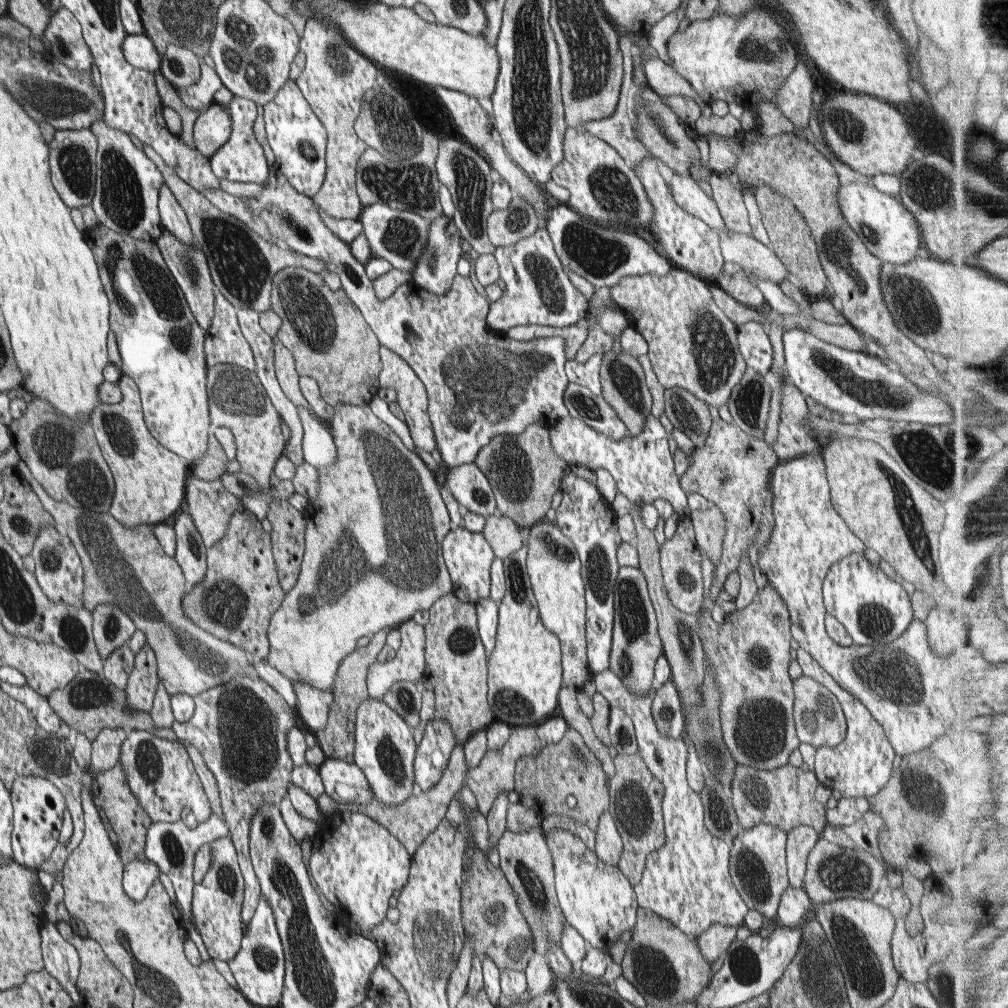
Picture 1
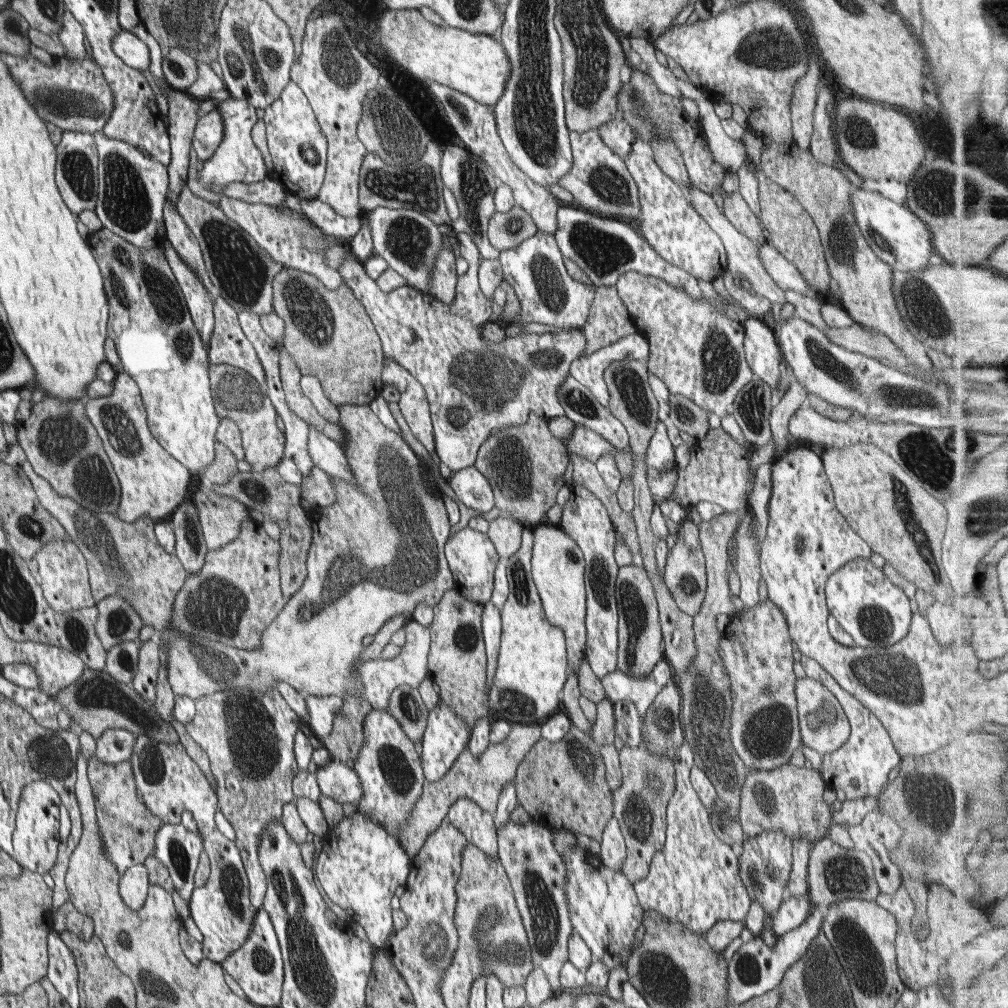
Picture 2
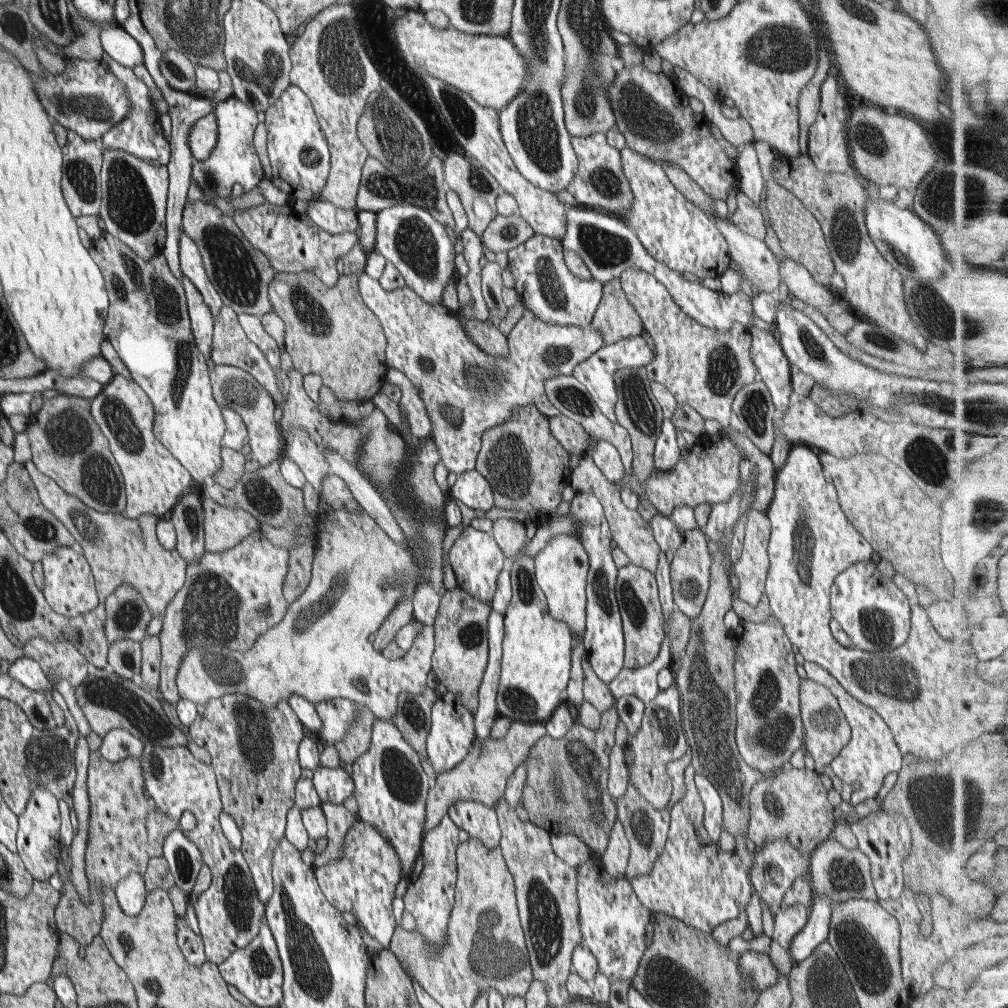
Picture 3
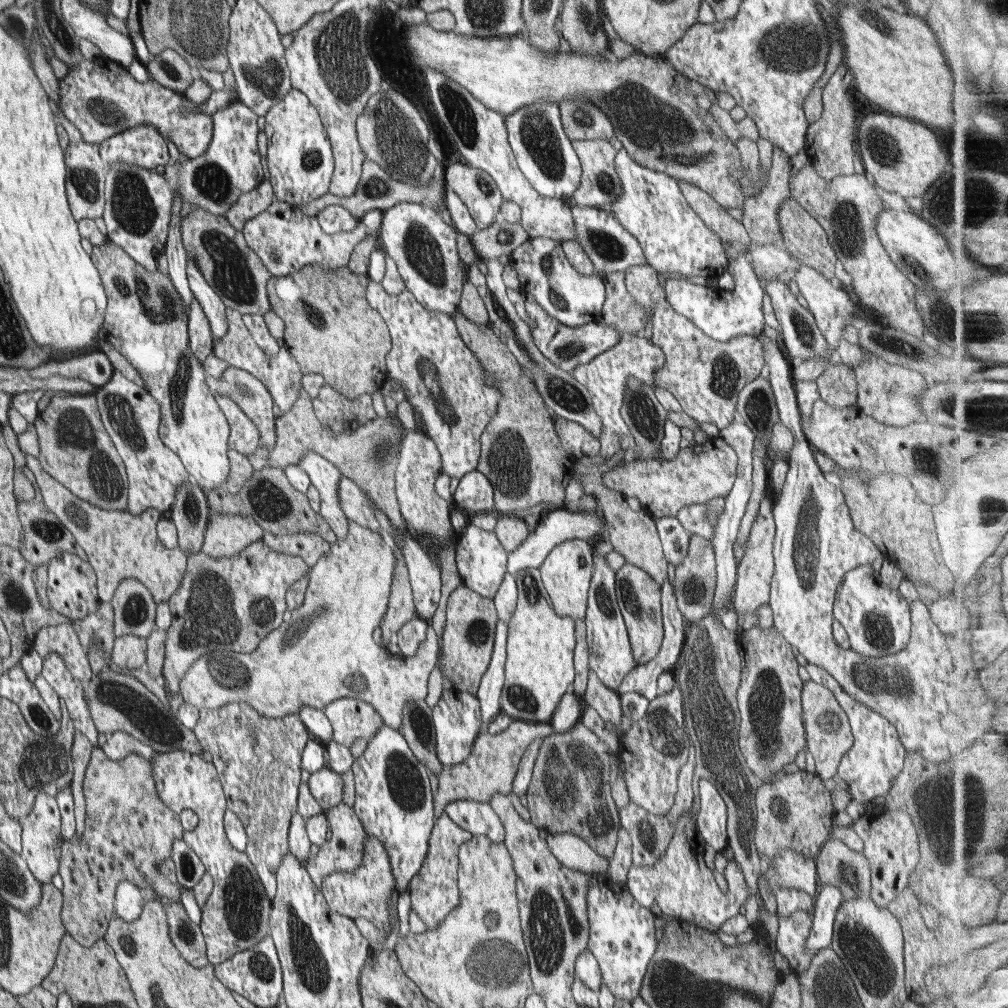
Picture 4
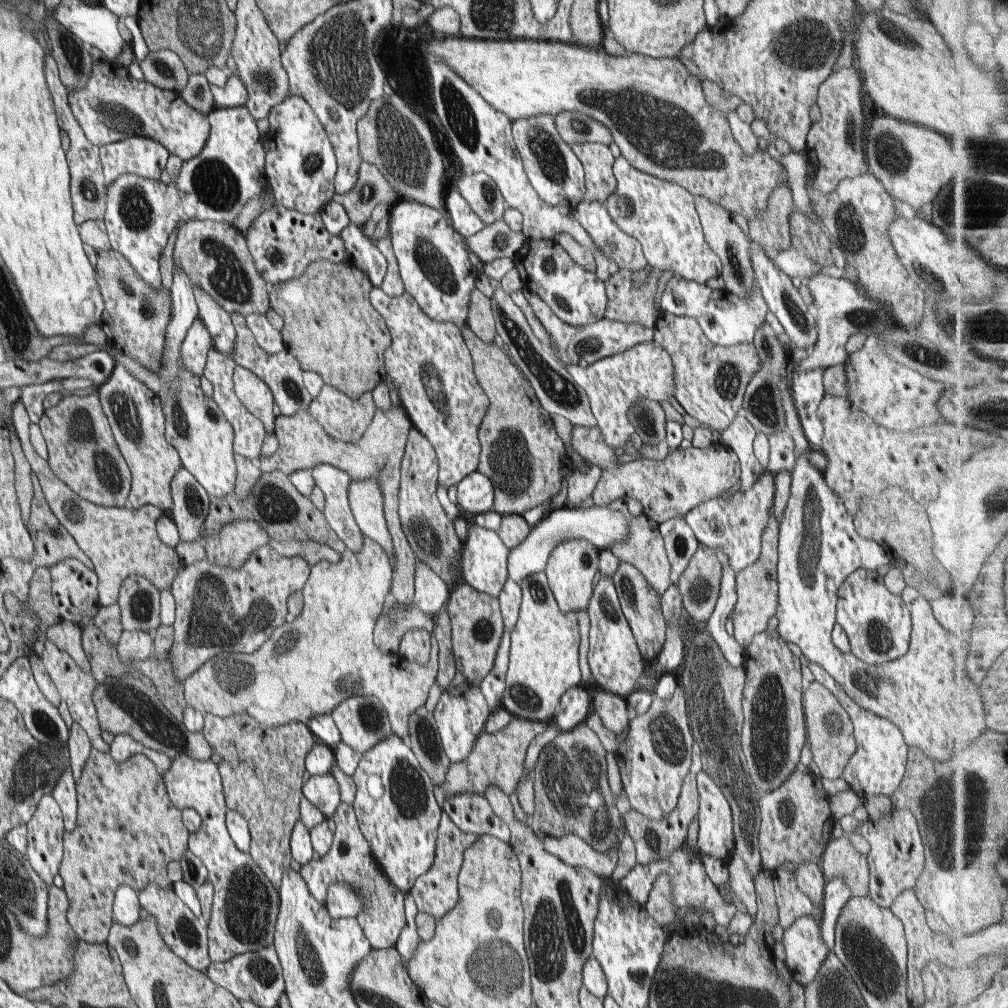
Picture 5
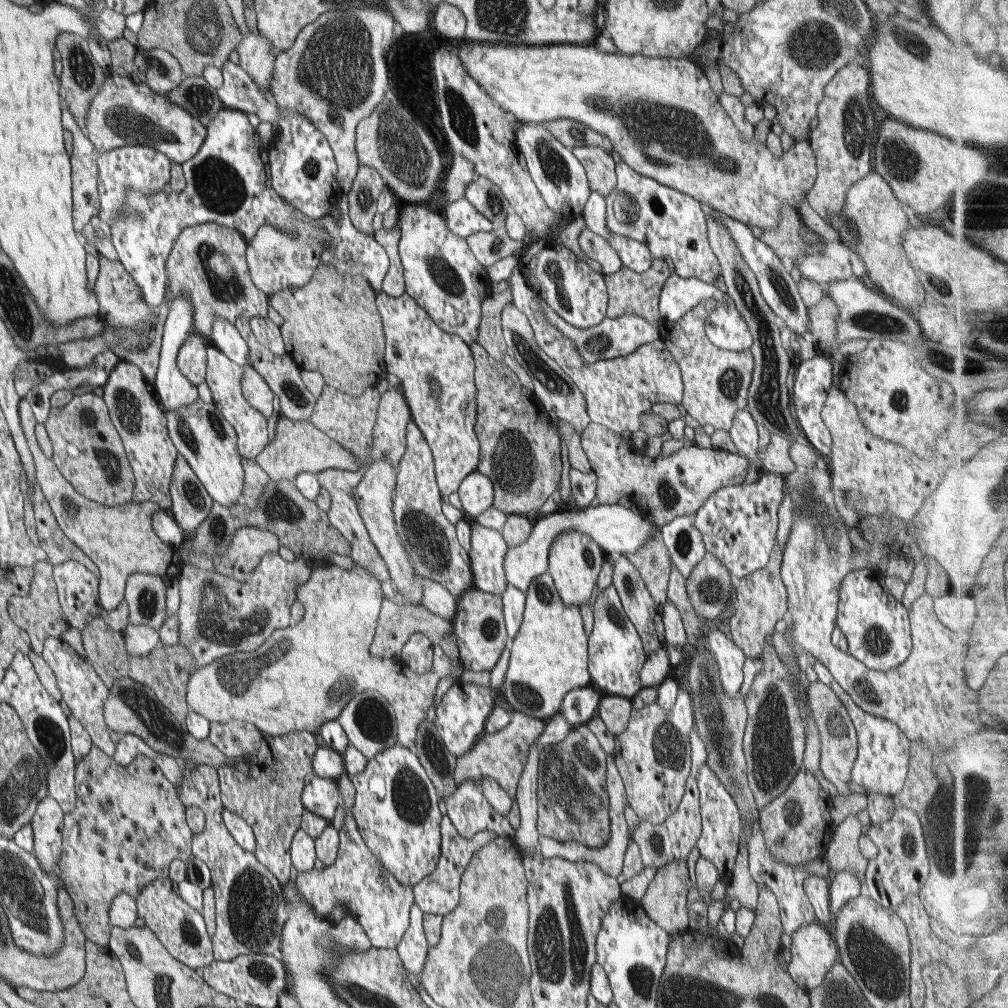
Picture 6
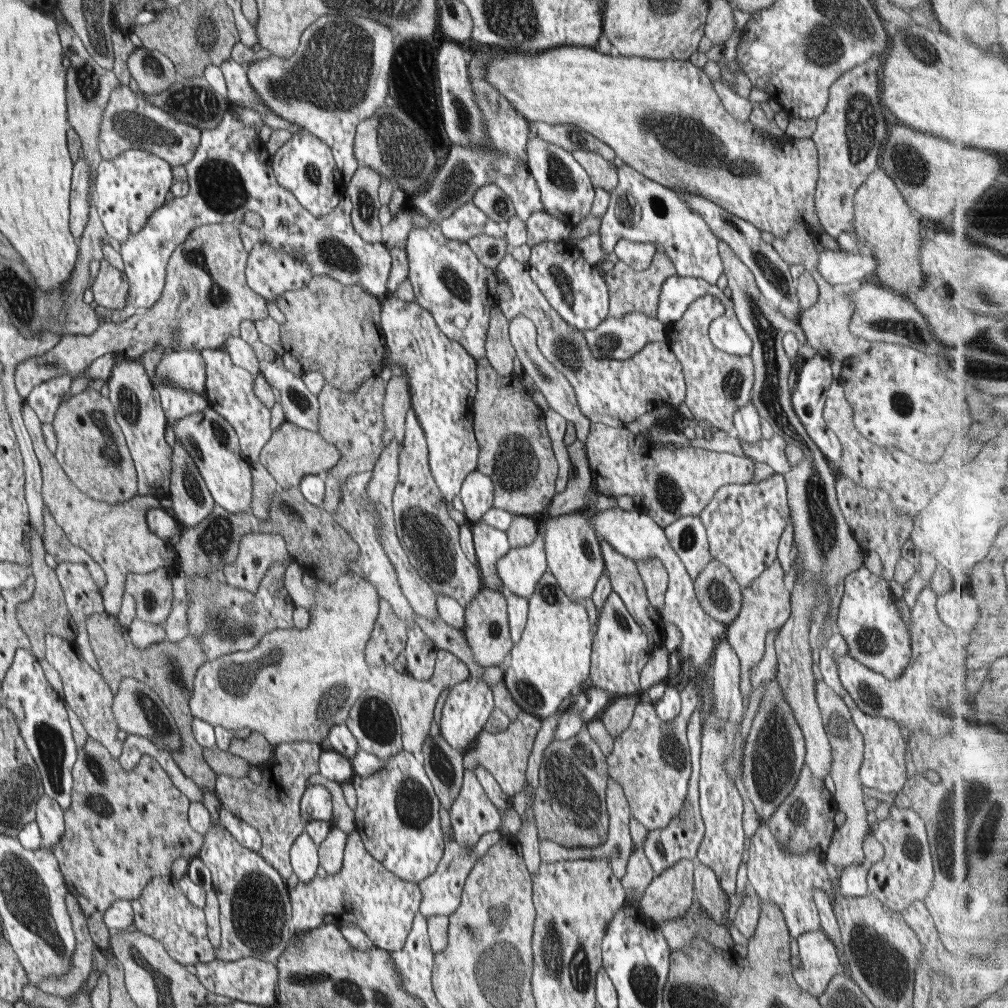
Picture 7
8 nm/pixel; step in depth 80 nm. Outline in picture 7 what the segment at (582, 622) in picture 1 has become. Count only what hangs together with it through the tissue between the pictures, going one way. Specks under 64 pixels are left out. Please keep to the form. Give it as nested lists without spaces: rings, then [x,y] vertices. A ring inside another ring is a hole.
[[[576,510],[545,522],[543,541],[548,571],[558,581],[560,590],[570,602],[585,602],[593,596],[596,584],[605,572],[604,558],[601,555],[599,539],[595,530],[583,513]]]

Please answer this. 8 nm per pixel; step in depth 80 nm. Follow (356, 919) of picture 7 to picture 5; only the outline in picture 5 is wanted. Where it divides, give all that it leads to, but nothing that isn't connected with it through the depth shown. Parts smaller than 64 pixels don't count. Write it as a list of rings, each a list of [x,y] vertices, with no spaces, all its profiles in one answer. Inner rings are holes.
[[[341,802],[336,812],[331,816],[334,820],[334,841],[327,856],[318,861],[310,861],[299,870],[300,876],[307,882],[314,898],[324,904],[327,901],[328,887],[335,882],[345,882],[361,894],[361,911],[357,921],[363,933],[374,949],[393,948],[399,939],[399,934],[406,926],[404,899],[408,892],[400,890],[391,883],[385,875],[383,867],[375,858],[365,836],[359,827],[353,805]]]

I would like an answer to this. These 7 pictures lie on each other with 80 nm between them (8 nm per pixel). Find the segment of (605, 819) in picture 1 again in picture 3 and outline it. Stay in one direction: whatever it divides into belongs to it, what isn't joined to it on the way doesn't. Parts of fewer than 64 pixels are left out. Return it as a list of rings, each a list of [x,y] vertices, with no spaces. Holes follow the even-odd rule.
[[[616,821],[608,836],[608,849],[600,856],[601,863],[608,874],[614,878],[625,878],[627,864],[629,863],[630,846],[626,839],[623,824]]]

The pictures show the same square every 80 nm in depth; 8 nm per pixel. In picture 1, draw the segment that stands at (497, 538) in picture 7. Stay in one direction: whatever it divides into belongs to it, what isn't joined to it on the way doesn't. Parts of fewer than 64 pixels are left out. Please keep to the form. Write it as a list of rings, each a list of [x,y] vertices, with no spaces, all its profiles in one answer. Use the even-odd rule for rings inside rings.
[[[452,527],[442,541],[442,562],[449,572],[453,594],[461,602],[476,604],[490,597],[490,566],[495,554],[482,533],[472,532],[464,527]]]

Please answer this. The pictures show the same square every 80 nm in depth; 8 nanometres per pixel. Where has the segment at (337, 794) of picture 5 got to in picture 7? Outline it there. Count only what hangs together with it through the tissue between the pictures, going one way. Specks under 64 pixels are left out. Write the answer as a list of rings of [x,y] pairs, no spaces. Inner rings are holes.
[[[308,784],[301,798],[300,812],[304,823],[314,819],[329,821],[333,817],[332,795],[322,785]]]

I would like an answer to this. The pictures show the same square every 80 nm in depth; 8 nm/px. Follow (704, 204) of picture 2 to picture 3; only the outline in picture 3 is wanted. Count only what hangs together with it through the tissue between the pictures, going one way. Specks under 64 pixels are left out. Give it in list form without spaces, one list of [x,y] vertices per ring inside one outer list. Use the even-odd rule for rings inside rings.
[[[709,215],[717,230],[726,239],[729,256],[744,265],[742,271],[758,292],[774,294],[781,282],[779,259],[766,245],[763,238],[742,233],[718,216]]]

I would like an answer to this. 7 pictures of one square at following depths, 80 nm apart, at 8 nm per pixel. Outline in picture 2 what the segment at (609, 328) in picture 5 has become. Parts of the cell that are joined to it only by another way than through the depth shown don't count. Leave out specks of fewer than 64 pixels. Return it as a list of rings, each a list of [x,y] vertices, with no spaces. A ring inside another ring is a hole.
[[[460,232],[457,234],[458,245],[461,254],[468,261],[468,270],[459,275],[456,287],[456,296],[452,302],[440,302],[432,294],[420,294],[419,290],[406,284],[404,286],[399,286],[394,290],[391,290],[388,294],[384,292],[375,282],[375,280],[368,276],[368,273],[364,270],[363,264],[356,258],[353,258],[350,254],[345,254],[343,258],[343,263],[340,265],[338,272],[342,274],[343,282],[348,284],[349,288],[353,290],[354,296],[361,305],[364,306],[368,316],[372,319],[373,325],[378,331],[379,337],[381,338],[383,355],[386,359],[390,359],[398,365],[404,367],[410,374],[414,375],[414,378],[420,382],[424,387],[428,404],[429,411],[431,414],[431,421],[433,424],[433,437],[435,440],[435,450],[444,464],[450,468],[453,472],[457,470],[462,470],[463,468],[468,468],[475,464],[477,459],[477,452],[480,450],[483,442],[497,430],[508,429],[509,427],[515,427],[516,425],[523,425],[523,422],[527,421],[527,416],[536,413],[547,420],[559,417],[565,414],[563,406],[559,403],[557,397],[557,388],[564,382],[564,379],[569,375],[569,369],[574,361],[579,360],[581,354],[585,351],[587,338],[585,337],[584,331],[560,331],[560,332],[545,332],[545,333],[534,333],[527,332],[521,335],[516,335],[515,337],[506,337],[502,342],[489,342],[481,336],[481,324],[489,321],[492,314],[492,307],[490,301],[484,296],[484,293],[479,287],[479,276],[478,269],[480,262],[480,251],[471,236],[468,236],[466,232]]]

